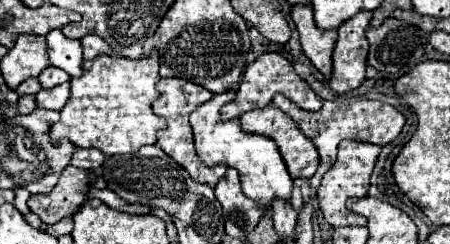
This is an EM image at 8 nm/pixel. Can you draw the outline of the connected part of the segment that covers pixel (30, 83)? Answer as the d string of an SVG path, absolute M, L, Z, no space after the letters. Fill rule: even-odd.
M26 79L24 83L20 83L18 85L18 89L16 89L16 93L22 97L22 95L36 95L40 91L40 83L38 83L38 79Z

